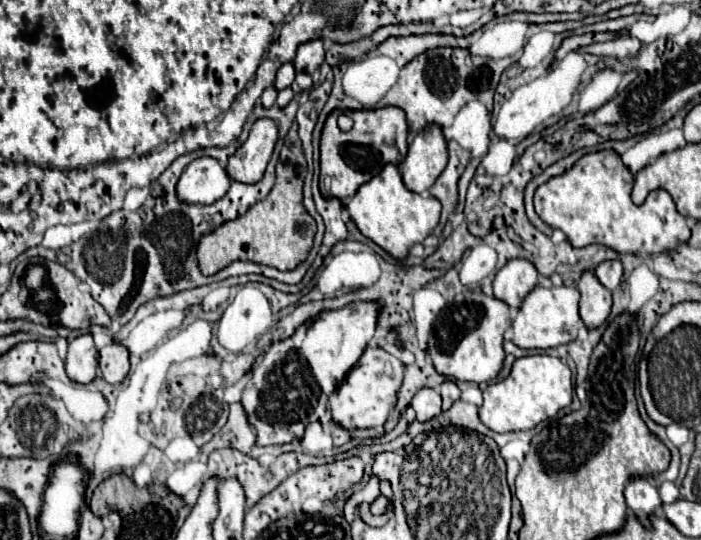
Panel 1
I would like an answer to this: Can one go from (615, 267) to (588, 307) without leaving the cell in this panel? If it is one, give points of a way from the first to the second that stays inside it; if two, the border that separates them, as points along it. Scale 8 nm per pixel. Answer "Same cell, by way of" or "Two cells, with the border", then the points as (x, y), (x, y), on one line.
Two cells, with the border (593, 272), (595, 274), (595, 277), (599, 280), (599, 283), (601, 283), (603, 287), (606, 287), (610, 292), (612, 292)

